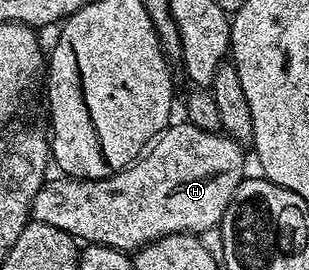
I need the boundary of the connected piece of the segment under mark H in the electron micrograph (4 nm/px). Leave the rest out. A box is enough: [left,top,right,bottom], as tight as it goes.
[32,123,247,251]

